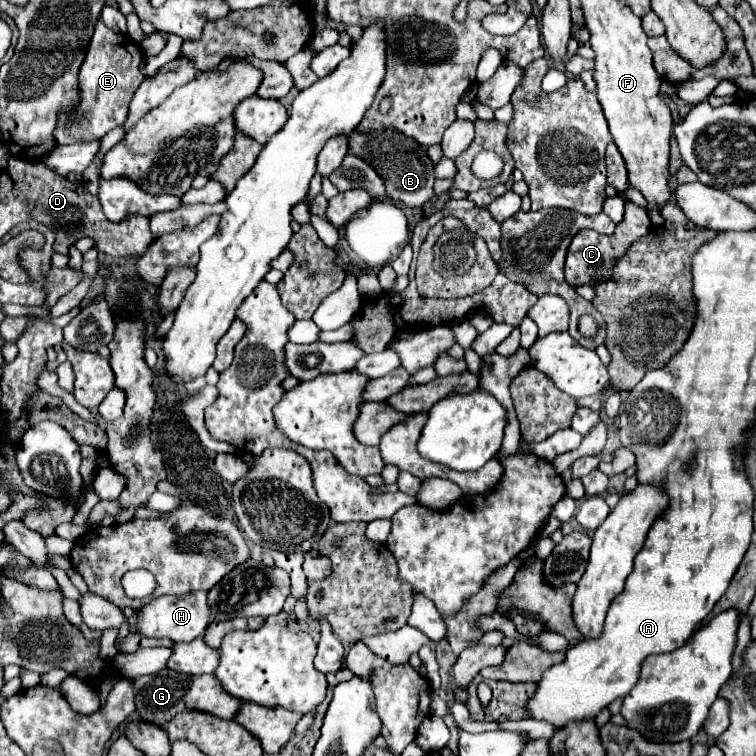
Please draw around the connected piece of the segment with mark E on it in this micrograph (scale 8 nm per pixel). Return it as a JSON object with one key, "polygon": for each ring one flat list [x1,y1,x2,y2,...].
{"polygon":[[100,20,86,50,84,64,80,66,80,106,70,116,60,116,60,128,56,128,56,142,74,144,100,140,108,130,124,124,132,92,144,80,144,74,140,72,140,62,142,52,138,44,126,34,112,32]]}

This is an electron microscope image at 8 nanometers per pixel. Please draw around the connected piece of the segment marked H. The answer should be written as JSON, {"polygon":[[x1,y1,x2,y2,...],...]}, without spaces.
{"polygon":[[190,592,184,596,162,596,154,598,140,610,138,632,148,638,170,638,174,642,190,642,204,636,212,622,212,612,208,610,208,592]]}

